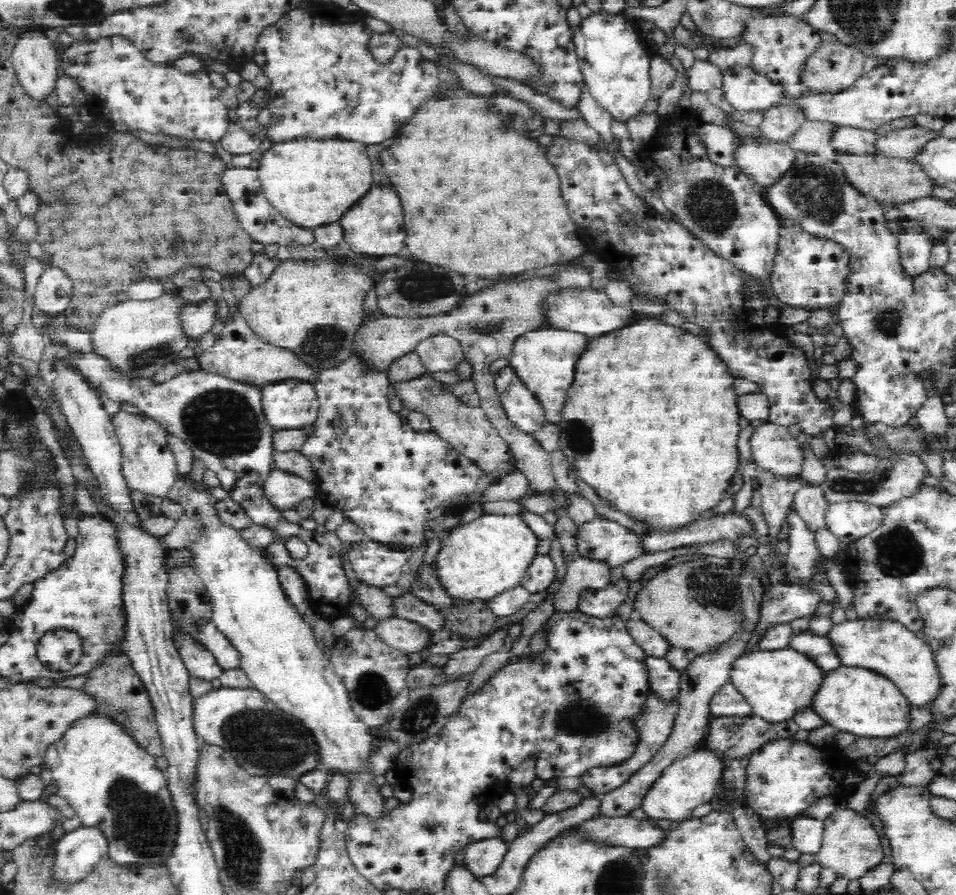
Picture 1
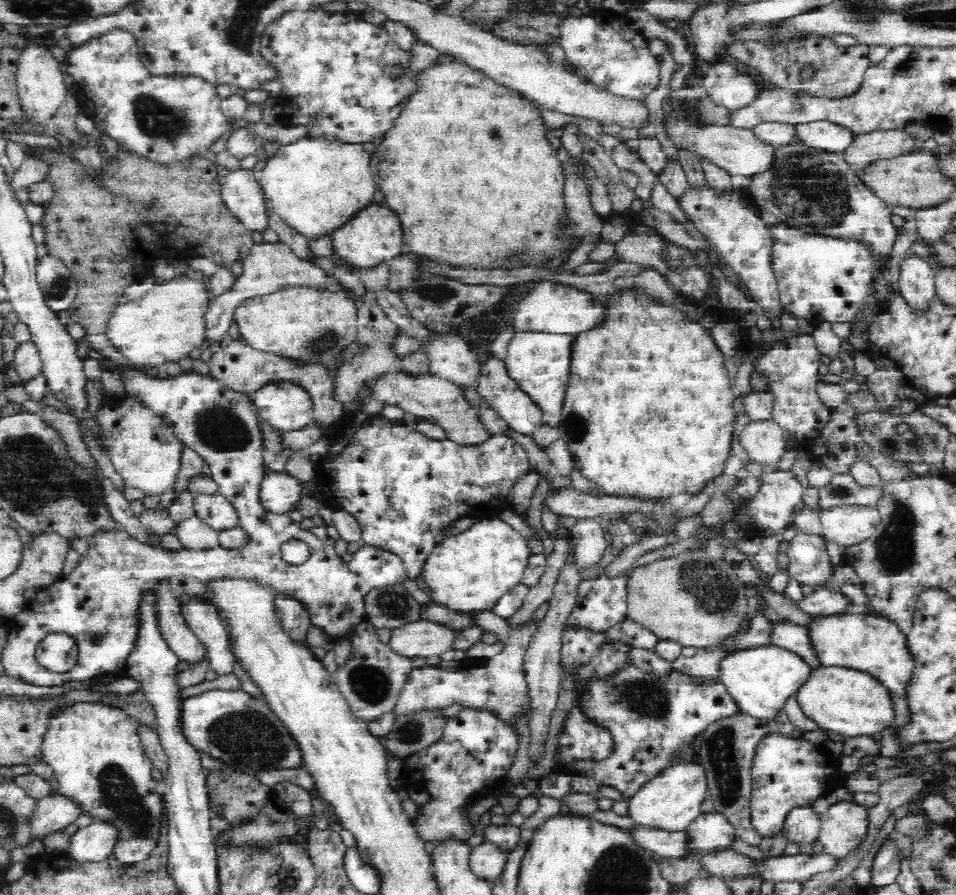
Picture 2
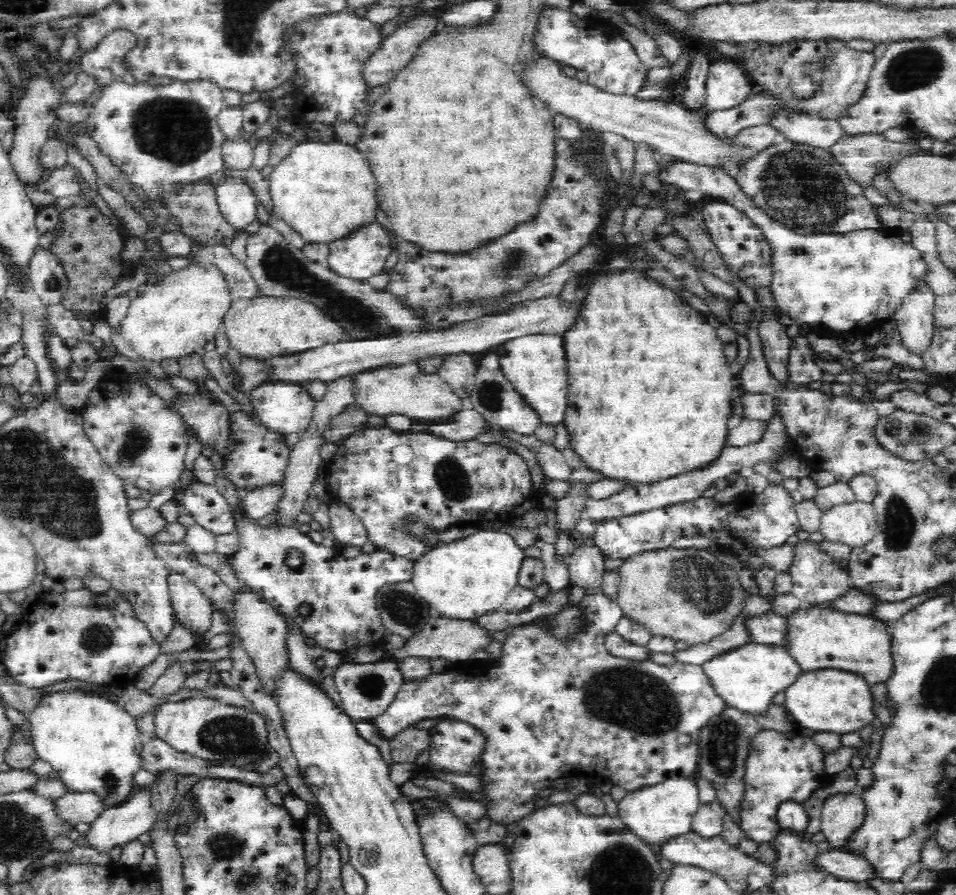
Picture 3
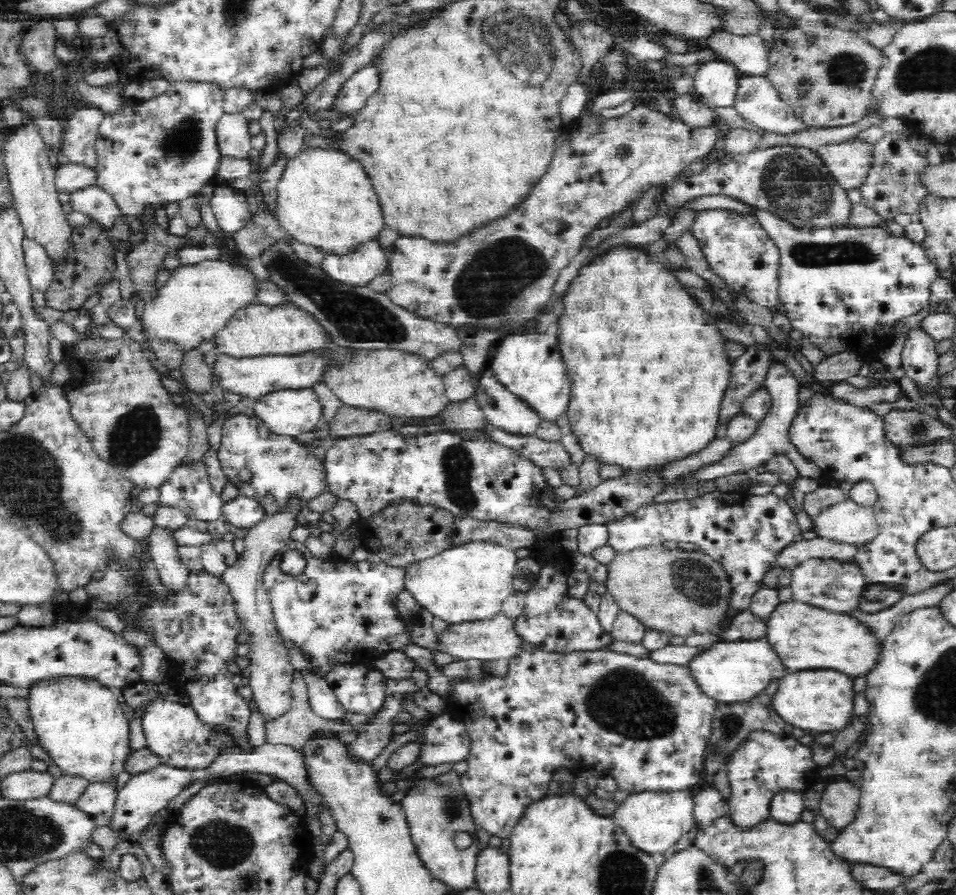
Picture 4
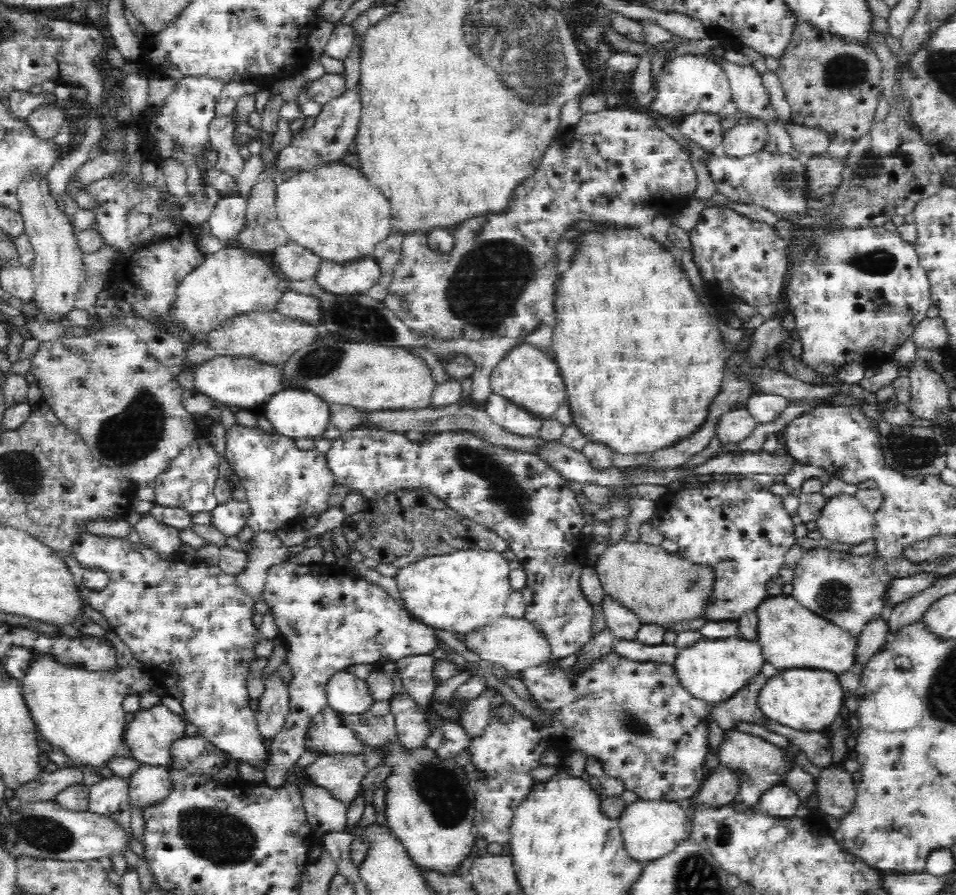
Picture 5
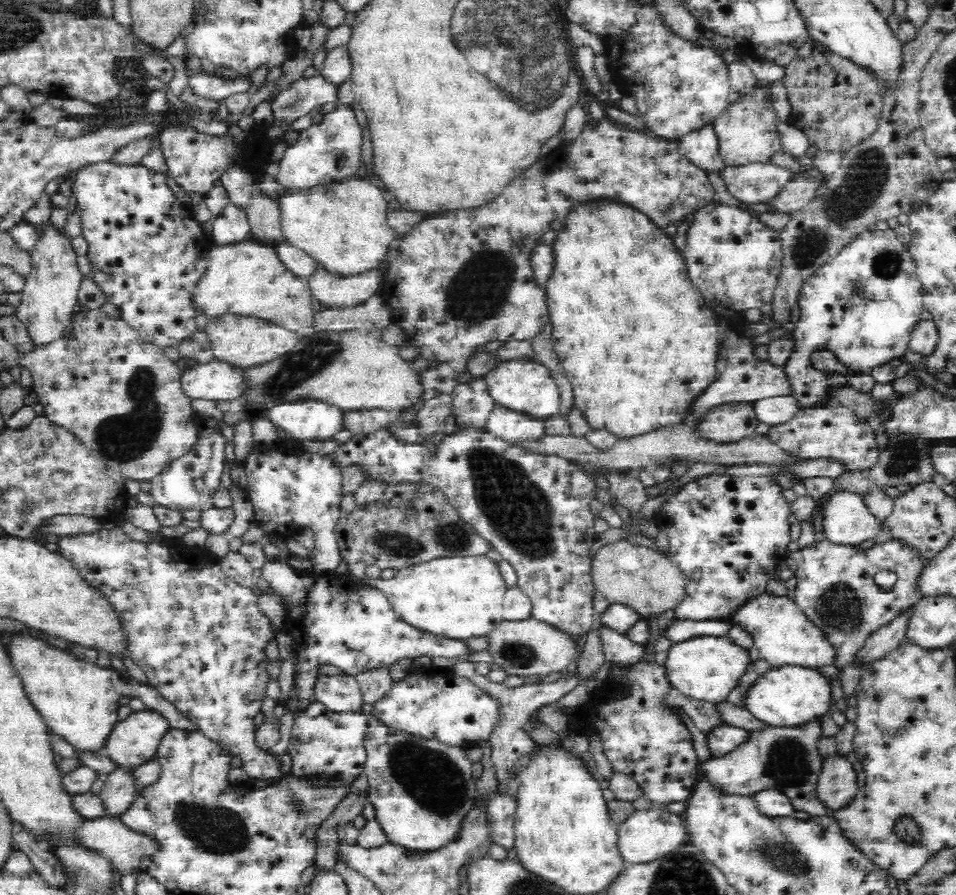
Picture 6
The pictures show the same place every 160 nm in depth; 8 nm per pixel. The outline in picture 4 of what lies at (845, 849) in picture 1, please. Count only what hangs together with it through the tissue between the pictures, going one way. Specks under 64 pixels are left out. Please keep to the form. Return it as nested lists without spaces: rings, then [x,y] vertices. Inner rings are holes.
[[[846,778],[827,782],[819,807],[830,828],[840,831],[854,822],[859,809],[859,798],[859,787]]]

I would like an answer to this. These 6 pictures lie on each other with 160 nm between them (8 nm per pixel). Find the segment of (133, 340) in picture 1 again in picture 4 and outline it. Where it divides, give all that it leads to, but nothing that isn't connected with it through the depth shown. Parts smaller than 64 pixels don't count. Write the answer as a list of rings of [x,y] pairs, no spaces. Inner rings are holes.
[[[224,259],[203,260],[200,264],[180,266],[168,274],[167,281],[158,289],[154,289],[152,298],[142,303],[137,314],[141,334],[147,340],[158,340],[173,344],[180,352],[196,350],[202,342],[214,339],[214,334],[224,328],[228,319],[245,304],[254,303],[256,277],[247,265],[232,266]]]

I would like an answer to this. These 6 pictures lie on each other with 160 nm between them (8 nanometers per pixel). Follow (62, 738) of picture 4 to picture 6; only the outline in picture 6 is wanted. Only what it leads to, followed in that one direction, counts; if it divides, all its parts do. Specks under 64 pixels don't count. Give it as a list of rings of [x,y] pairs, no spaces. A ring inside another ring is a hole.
[[[16,633],[7,654],[23,682],[26,696],[48,727],[49,734],[62,736],[77,752],[94,754],[104,749],[110,733],[117,726],[122,697],[140,698],[145,708],[163,714],[172,729],[198,732],[191,720],[150,683],[142,684],[131,675],[122,676],[113,667],[102,668],[78,659],[72,652],[52,647],[30,633]]]

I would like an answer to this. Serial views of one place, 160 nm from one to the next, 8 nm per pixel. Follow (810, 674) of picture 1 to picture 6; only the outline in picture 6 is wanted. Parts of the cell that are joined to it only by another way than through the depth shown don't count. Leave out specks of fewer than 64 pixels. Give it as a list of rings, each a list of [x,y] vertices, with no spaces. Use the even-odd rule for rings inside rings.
[[[727,636],[694,637],[673,644],[669,648],[664,667],[672,687],[682,694],[704,702],[720,703],[736,688],[738,681],[750,664],[750,652],[743,646],[738,646]]]

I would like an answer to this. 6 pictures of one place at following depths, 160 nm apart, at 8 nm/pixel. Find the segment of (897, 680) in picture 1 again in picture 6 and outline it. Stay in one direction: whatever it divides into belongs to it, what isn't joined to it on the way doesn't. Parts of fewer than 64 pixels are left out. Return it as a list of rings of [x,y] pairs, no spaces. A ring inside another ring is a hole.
[[[765,592],[753,597],[730,618],[730,623],[742,625],[750,631],[760,658],[767,661],[771,669],[784,665],[817,669],[834,666],[836,662],[836,647],[828,641],[827,634],[814,625],[789,596]]]

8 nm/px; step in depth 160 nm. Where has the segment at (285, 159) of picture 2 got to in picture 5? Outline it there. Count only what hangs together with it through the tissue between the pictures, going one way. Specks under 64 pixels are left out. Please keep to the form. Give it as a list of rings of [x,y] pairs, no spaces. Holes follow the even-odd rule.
[[[342,160],[324,161],[299,170],[278,186],[275,186],[275,209],[280,226],[293,241],[310,249],[322,260],[348,262],[363,256],[374,256],[378,243],[383,242],[391,234],[391,208],[388,200],[382,196],[380,189],[364,178],[360,169],[352,168]]]

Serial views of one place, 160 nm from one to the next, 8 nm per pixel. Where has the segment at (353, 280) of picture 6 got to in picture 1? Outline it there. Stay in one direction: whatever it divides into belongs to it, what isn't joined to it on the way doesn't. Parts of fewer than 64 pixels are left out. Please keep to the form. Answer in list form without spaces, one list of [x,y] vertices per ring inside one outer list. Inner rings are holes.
[[[373,182],[368,190],[340,218],[340,226],[344,229],[344,239],[355,253],[362,253],[368,258],[379,258],[398,255],[405,247],[408,234],[404,232],[402,204],[400,196],[389,182]]]

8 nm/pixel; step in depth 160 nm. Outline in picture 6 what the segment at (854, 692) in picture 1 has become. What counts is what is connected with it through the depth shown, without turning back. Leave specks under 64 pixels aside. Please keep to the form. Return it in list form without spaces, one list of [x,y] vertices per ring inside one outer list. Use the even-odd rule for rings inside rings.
[[[784,665],[759,676],[746,690],[744,707],[770,727],[800,728],[809,723],[821,723],[832,708],[832,684],[818,669]]]

